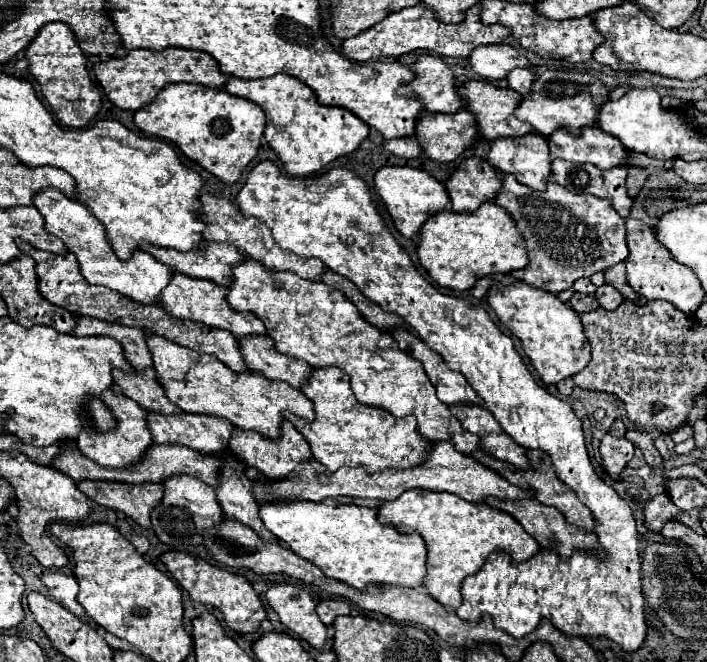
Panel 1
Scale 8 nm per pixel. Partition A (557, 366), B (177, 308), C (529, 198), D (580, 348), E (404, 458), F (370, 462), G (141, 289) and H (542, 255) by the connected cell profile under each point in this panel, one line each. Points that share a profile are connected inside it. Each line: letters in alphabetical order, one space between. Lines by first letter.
A D
B
C H
E F
G

